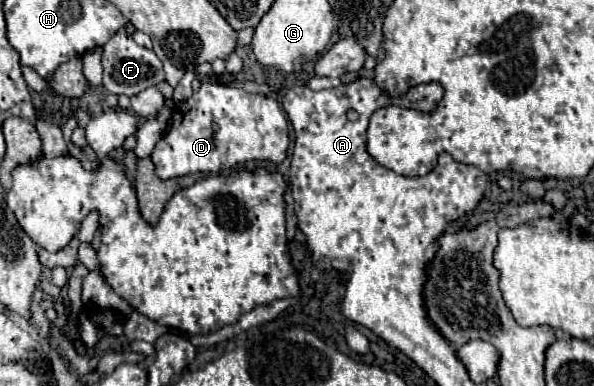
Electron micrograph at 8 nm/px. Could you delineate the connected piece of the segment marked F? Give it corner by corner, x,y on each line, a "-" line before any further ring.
120,28
106,44
102,54
102,66
104,66
104,88
112,94
126,94
134,96
150,86
156,86
164,80
164,70
160,58
154,54
154,50
138,46
132,36
126,32
126,28

